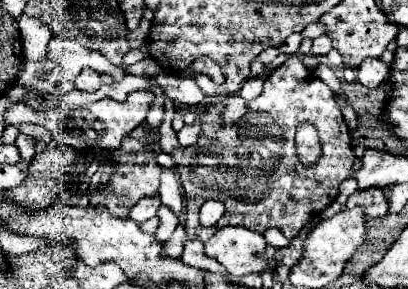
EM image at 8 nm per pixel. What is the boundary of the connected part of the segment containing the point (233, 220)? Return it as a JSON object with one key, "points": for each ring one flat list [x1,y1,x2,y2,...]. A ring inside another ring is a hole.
{"points":[[289,56,287,62,281,64,279,68,275,68,269,76,269,86,275,86,287,94,281,110,277,110,277,114,247,112,245,116,269,116,269,120,273,120,273,124,277,124,281,128,285,140,289,140,289,136,295,136,297,124,301,124,301,120,311,120,317,126,321,144,321,156,317,168,301,168,301,164,297,164,296,152,293,156,281,156,281,160,265,158,263,170,209,168,209,170,213,170,213,176,241,176,245,184,247,182,253,184,253,186,249,186,249,190,241,186,243,196,221,196,221,192,213,192,213,188,205,188,205,184,197,184,197,180,189,180,189,166,181,166,177,172,181,174,181,184,185,190,185,210,187,210,185,212,185,230,187,230,189,240,207,242,209,236,213,236,215,230,219,230,223,226,245,226,255,232,265,232,267,228,279,228,281,232,291,232,291,238,295,238,297,232,307,222,311,222,311,218,315,218,321,210,325,210,329,204,335,202,337,188,345,178,349,178,349,172,351,172,351,166,355,160,351,132,345,126,341,108,337,108,333,92,327,88,327,84,313,80,313,78,307,78,307,80,303,78,303,76,311,76,311,74,313,72,301,64,299,56],[261,174,265,174,265,176,259,180,257,176,261,176],[255,184,257,184,257,188,255,188],[257,191,263,193,259,200,256,198],[205,200,223,202,225,214,219,220,219,224,223,224,223,226,209,226,209,228,201,226,199,208,205,204]]}

